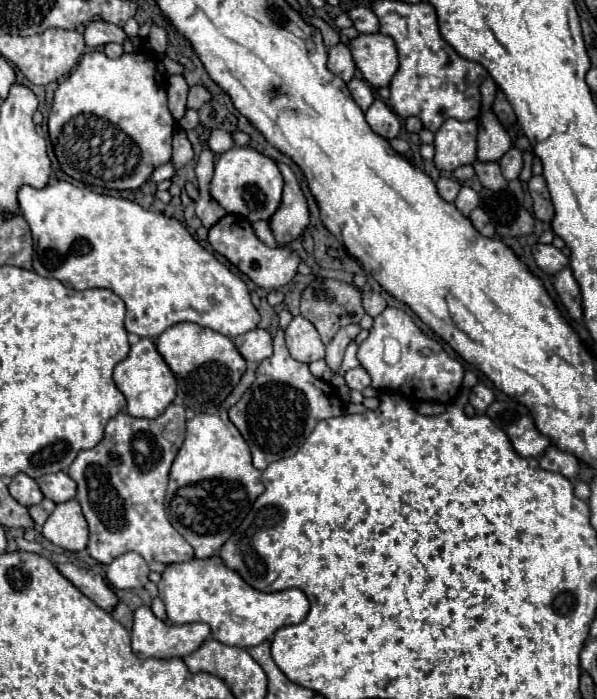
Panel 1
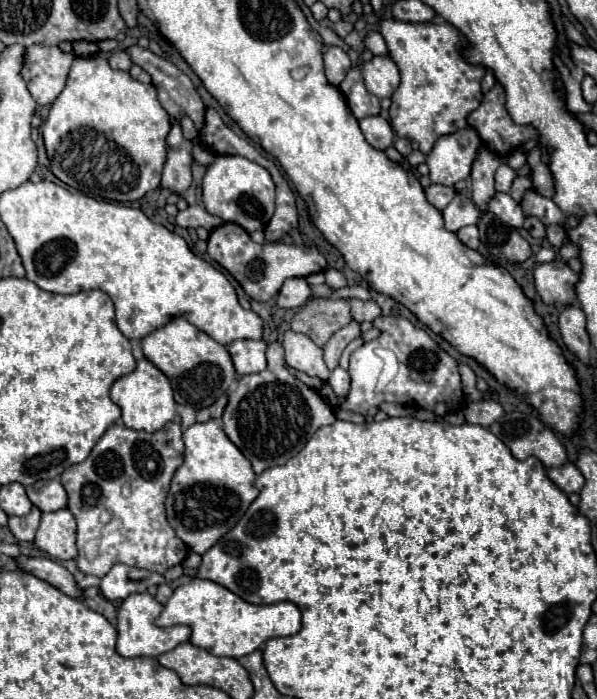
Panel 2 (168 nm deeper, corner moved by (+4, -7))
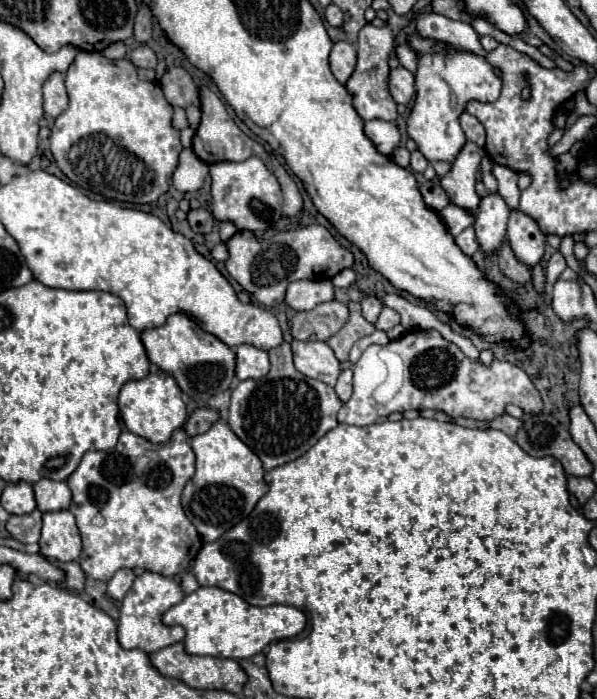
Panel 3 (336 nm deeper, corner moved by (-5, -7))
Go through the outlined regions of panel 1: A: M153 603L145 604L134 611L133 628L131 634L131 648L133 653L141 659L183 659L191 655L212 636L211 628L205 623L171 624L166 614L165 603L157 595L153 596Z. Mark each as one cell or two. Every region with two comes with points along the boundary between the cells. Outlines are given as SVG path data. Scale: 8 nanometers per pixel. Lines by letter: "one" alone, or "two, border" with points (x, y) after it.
A: two, border (149, 604), (151, 611), (156, 616), (165, 623), (170, 624)

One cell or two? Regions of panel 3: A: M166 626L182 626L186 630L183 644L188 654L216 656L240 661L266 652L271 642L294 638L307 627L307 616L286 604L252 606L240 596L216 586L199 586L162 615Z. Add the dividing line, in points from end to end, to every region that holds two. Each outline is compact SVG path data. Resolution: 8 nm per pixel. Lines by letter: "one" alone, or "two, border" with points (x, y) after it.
A: one

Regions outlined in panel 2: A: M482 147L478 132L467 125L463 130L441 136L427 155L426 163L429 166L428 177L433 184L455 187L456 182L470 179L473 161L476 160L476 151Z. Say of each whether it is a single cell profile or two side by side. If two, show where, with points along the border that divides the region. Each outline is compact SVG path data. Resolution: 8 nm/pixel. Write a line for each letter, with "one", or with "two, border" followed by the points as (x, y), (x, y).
A: one

